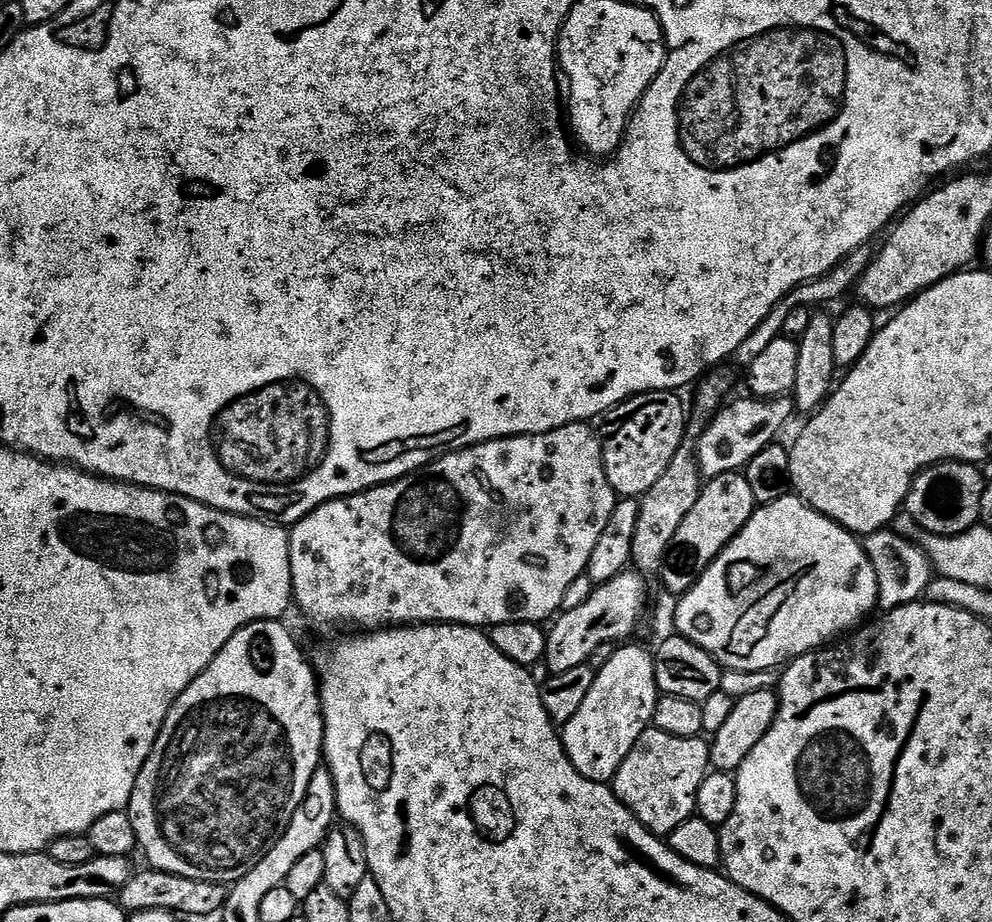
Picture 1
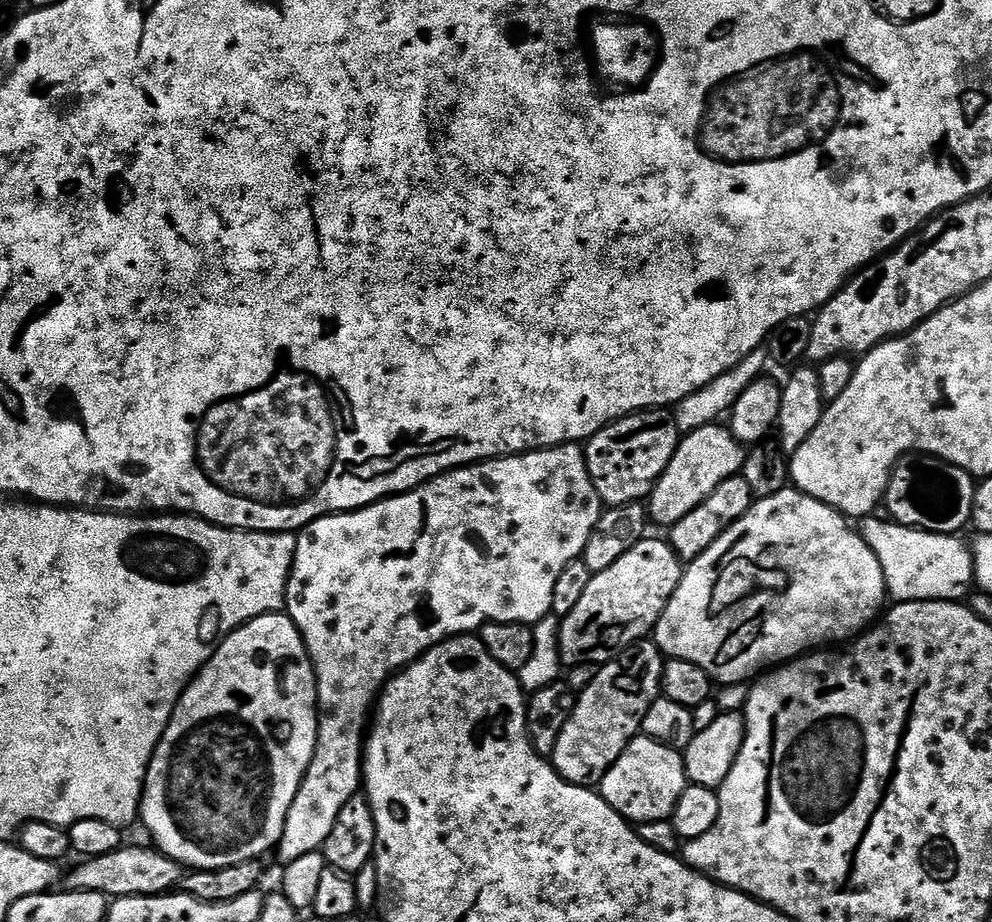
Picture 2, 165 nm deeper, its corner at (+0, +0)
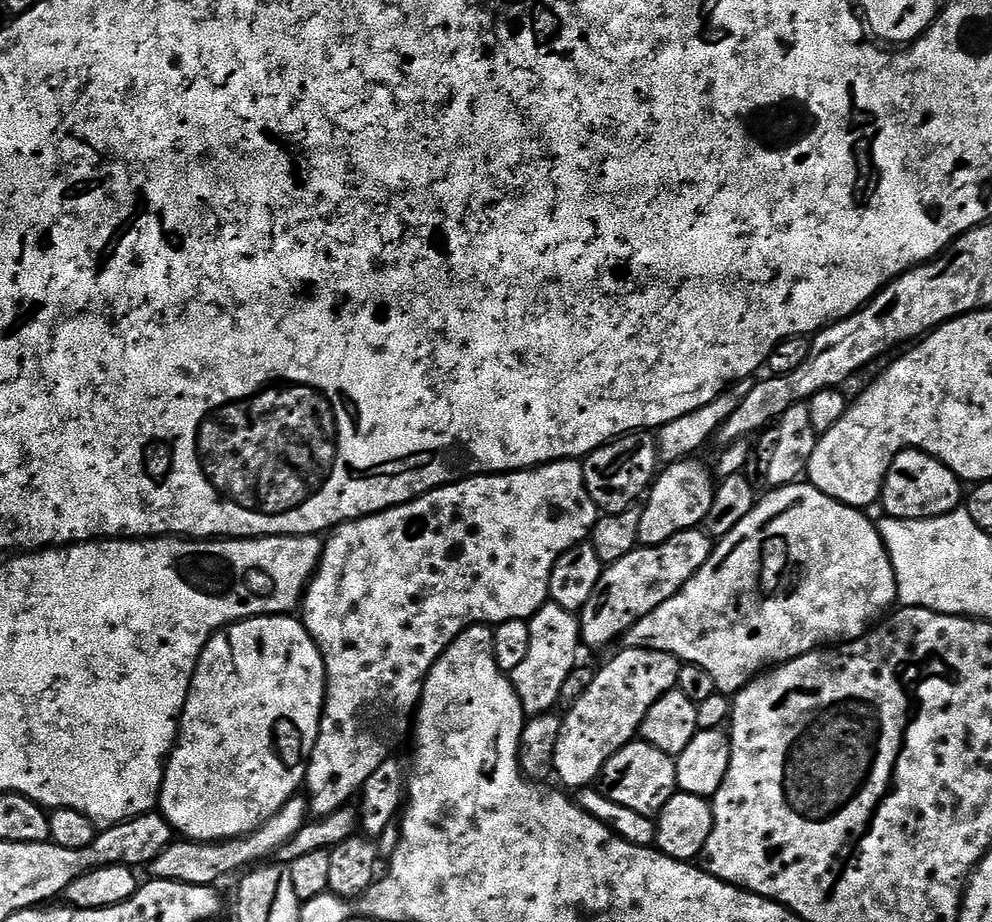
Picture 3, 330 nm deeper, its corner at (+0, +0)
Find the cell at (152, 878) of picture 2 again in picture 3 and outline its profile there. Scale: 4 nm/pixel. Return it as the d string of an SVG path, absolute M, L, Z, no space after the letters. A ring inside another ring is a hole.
M297 794L291 796L286 806L278 810L278 814L274 814L266 823L245 836L211 842L173 839L172 844L166 846L166 850L162 850L162 854L158 854L158 858L152 860L151 879L182 882L186 886L206 886L207 888L219 885L219 880L224 880L227 876L234 875L235 872L243 873L251 866L278 854L282 846L290 842L290 838L294 838L294 834L298 834L298 830L302 830L302 826L307 824L309 819L308 801L303 795Z

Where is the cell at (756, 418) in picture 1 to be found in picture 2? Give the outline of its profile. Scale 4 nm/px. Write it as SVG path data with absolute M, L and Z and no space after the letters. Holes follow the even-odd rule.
M723 423L707 424L687 433L647 497L646 511L651 523L671 526L686 518L686 514L706 502L706 498L710 498L710 494L714 494L722 482L743 469L745 455L745 445L737 441Z

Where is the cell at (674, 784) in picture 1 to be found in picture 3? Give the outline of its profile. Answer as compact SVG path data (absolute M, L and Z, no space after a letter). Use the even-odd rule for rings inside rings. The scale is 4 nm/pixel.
M643 742L627 744L606 762L600 772L598 788L610 798L610 802L618 802L618 806L626 806L638 814L655 818L678 791L675 759Z

